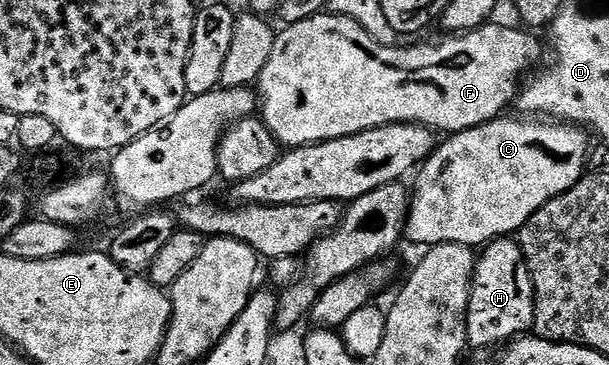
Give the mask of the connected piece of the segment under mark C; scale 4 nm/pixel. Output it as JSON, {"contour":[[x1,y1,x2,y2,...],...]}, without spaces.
{"contour":[[497,118,486,122,477,128,471,128,465,132,453,132,447,137,448,140,439,145,436,151,420,165,415,173,416,185,410,188,410,203,408,206,408,218,404,222,404,236,412,239,416,244,424,244,423,246,431,246,434,244,464,244,473,250,479,249,481,246,489,244,491,240,499,240,501,238,511,237,513,234,519,233,524,227,524,223,534,215,542,206,546,206,548,200,558,198,566,190,570,190,580,181,580,177,585,175,586,161,590,156,589,137,586,135,585,129,579,126,573,126,567,122,537,122,532,118,516,118,520,120,508,120,509,118]]}

